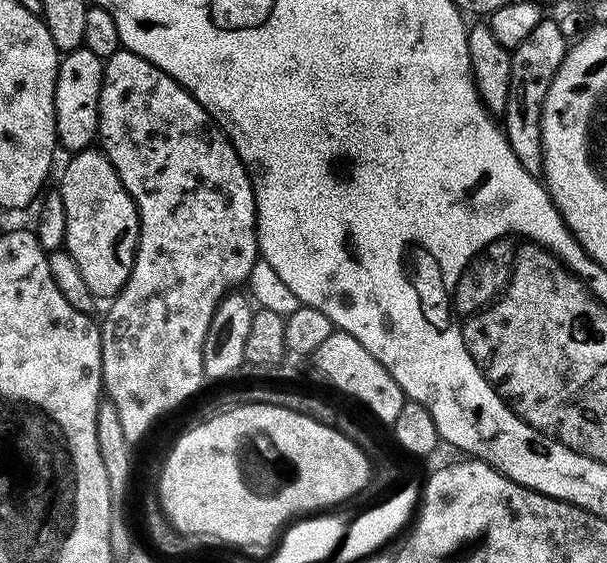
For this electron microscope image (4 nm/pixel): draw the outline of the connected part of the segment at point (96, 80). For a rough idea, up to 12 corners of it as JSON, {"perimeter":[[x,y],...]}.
{"perimeter":[[60,58],[54,107],[61,150],[89,148],[100,131],[104,61]]}

